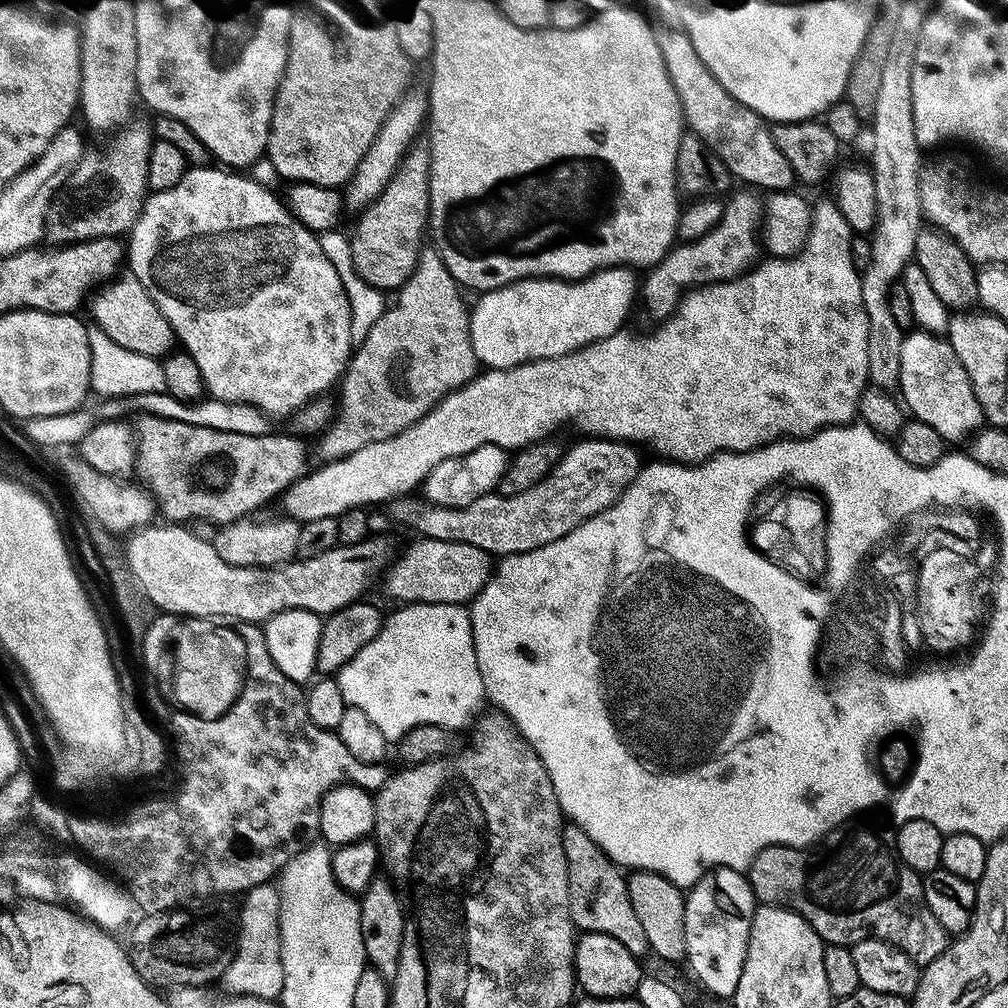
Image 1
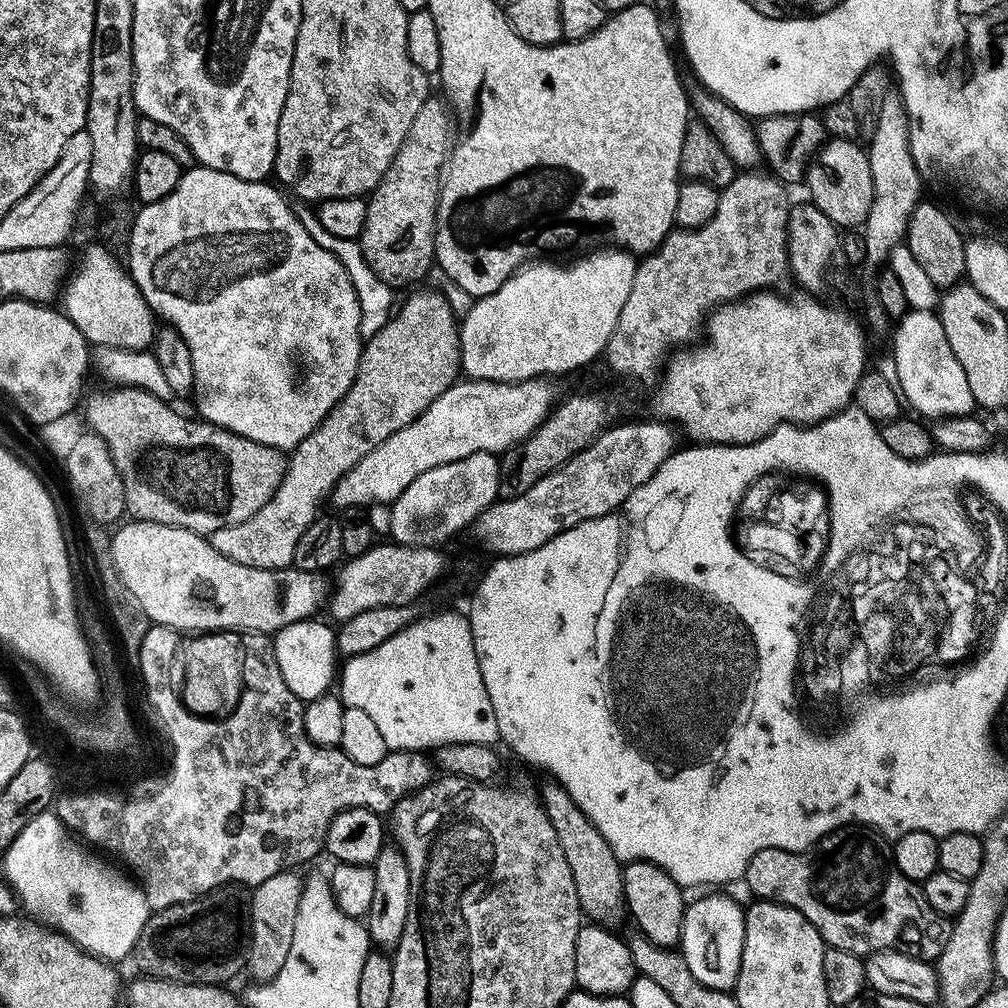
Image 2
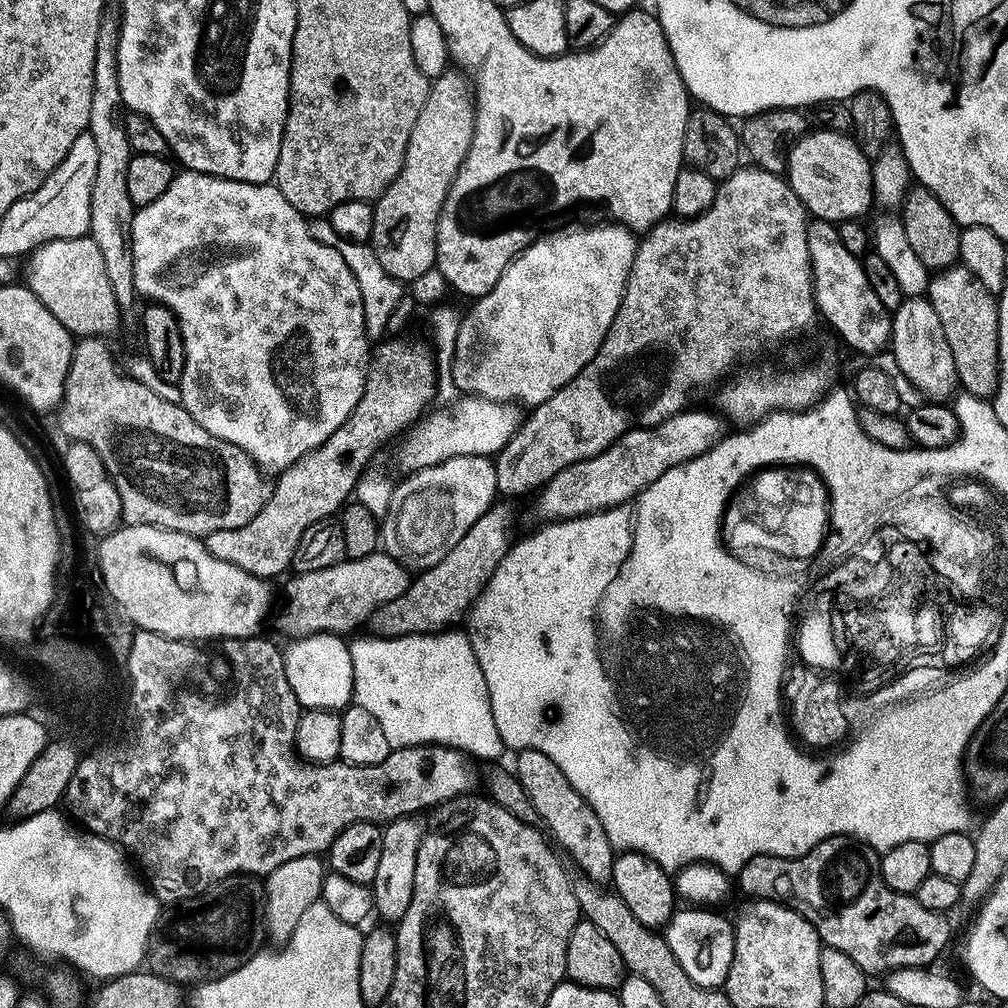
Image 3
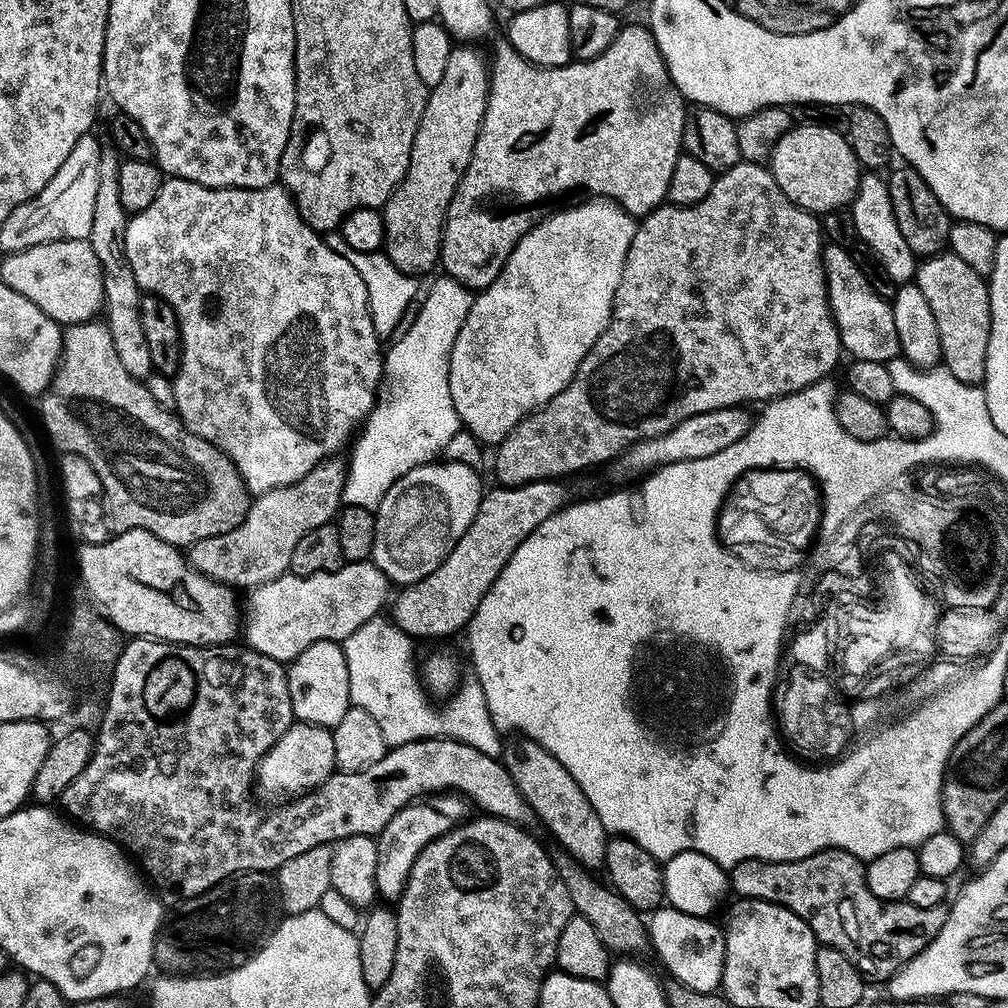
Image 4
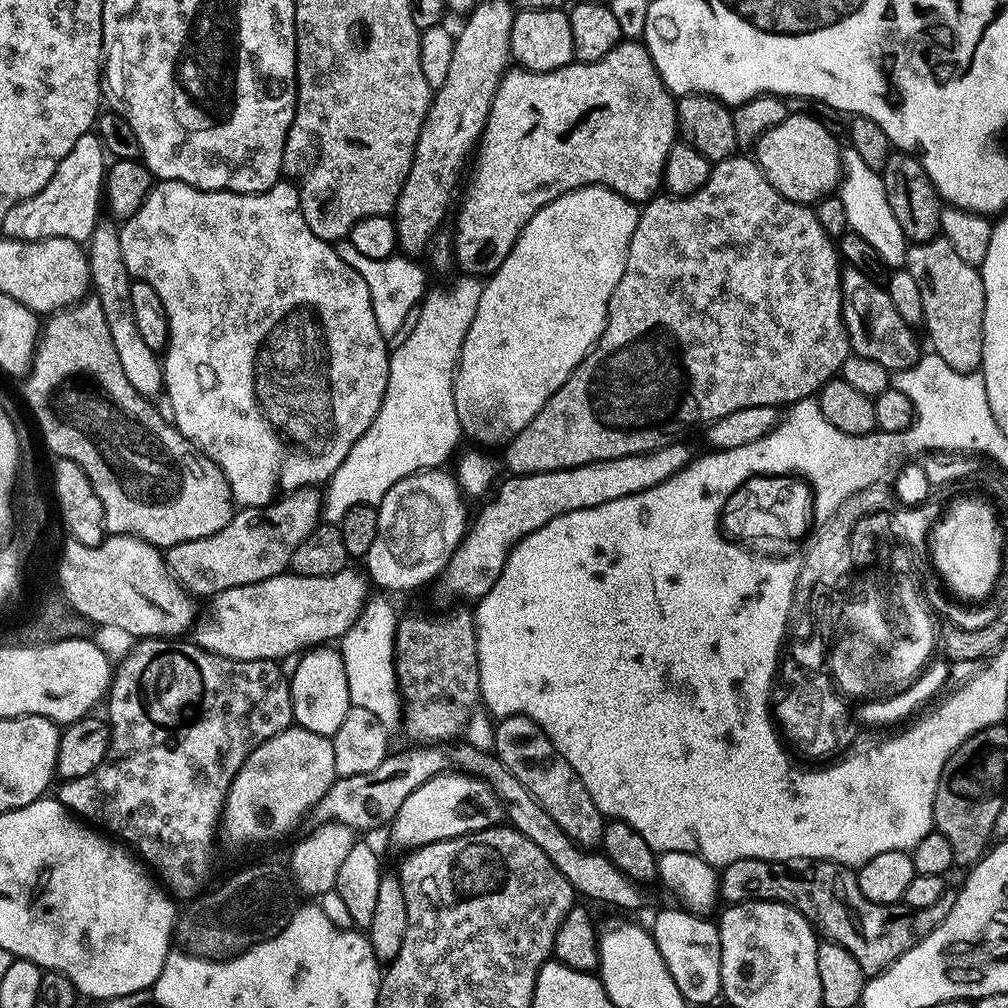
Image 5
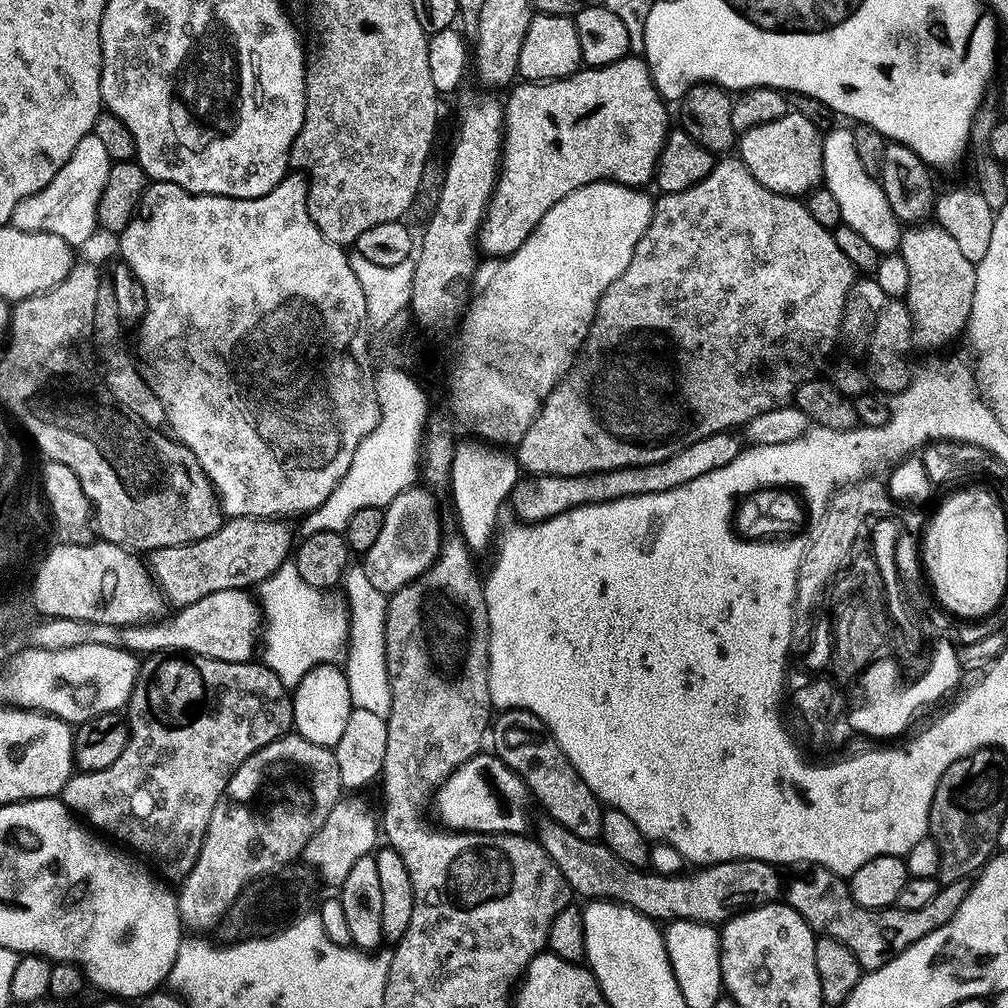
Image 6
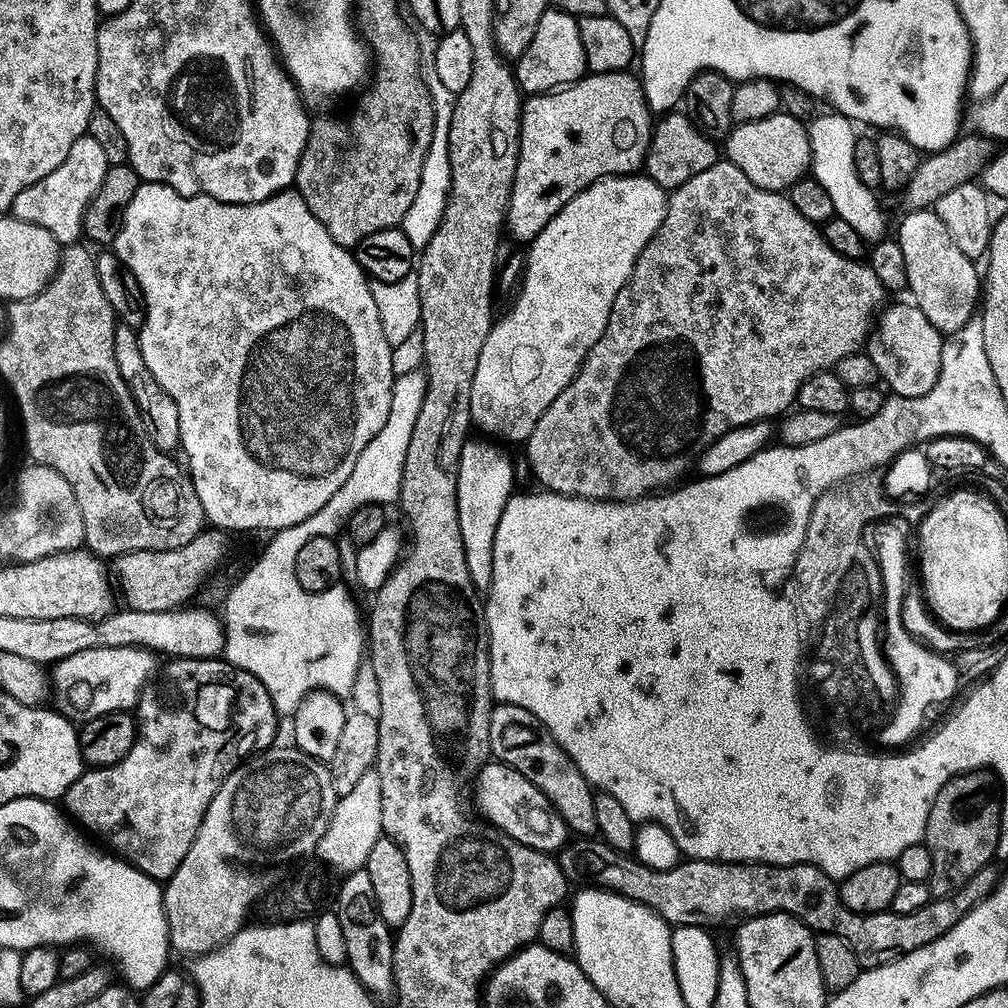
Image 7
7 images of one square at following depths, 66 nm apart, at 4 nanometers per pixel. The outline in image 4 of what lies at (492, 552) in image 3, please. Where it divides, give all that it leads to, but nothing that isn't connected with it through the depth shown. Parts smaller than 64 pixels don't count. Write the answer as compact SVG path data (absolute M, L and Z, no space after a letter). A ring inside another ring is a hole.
M535 480L513 488L507 486L489 487L480 500L478 514L474 514L474 522L470 522L466 534L462 534L462 538L458 538L454 550L450 550L450 554L446 554L446 558L438 566L438 570L430 570L430 574L426 574L426 578L413 584L403 585L397 591L400 592L397 596L395 593L390 604L392 623L398 625L407 636L413 638L421 636L424 640L436 640L439 636L452 636L455 632L463 633L474 618L474 610L478 610L478 602L482 602L482 598L486 598L490 586L494 586L498 574L502 574L506 562L510 562L514 550L518 550L518 546L522 546L522 542L526 542L526 538L530 538L530 534L534 534L534 530L538 530L538 526L542 526L542 522L546 522L546 518L550 518L569 503L570 497L562 485L560 480Z

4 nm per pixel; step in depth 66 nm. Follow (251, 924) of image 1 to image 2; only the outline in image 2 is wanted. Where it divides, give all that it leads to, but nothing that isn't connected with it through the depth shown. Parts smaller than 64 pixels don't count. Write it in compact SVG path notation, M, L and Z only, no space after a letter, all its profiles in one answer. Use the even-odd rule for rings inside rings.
M289 870L274 874L274 878L266 878L266 882L255 885L251 889L252 902L252 938L248 942L247 971L252 971L253 981L267 982L282 970L286 958L290 954L290 946L294 938L294 922L298 912L298 902L304 889L301 877Z

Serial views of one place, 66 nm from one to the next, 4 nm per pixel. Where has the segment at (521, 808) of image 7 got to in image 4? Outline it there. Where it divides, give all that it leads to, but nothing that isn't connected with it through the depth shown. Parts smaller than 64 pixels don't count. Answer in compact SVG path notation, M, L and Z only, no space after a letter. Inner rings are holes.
M428 794L414 804L407 804L405 808L398 810L398 814L394 814L394 818L390 818L390 822L386 822L379 836L375 837L378 846L378 870L374 870L374 878L381 901L399 901L418 854L422 854L425 846L447 834L457 824L465 823L470 816L468 808L470 809L469 801L463 795Z

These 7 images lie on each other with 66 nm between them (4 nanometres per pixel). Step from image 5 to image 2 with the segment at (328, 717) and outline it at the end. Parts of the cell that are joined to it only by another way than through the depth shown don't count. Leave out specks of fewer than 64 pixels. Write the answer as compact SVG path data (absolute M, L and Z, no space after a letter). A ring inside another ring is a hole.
M318 619L299 620L278 629L271 637L272 653L278 662L278 670L282 670L282 678L286 678L286 686L290 686L290 690L294 690L294 694L305 702L325 695L331 689L328 688L331 684L333 687L334 677L338 672L338 653L333 625L323 624Z

